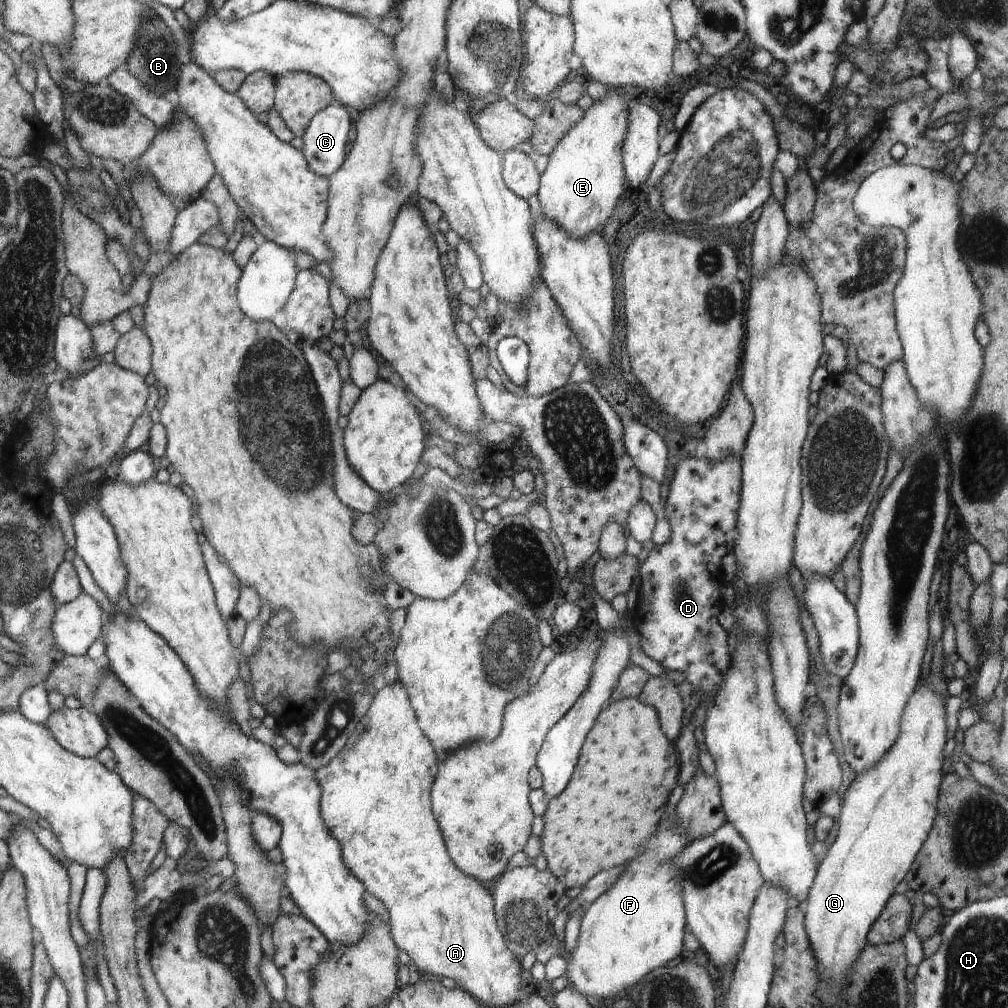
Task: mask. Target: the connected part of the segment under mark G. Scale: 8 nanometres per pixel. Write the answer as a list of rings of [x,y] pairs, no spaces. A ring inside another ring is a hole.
[[[929,675],[921,678],[908,698],[893,747],[884,753],[877,765],[858,773],[848,786],[837,818],[838,835],[834,843],[827,847],[826,857],[817,868],[817,875],[803,903],[806,934],[816,961],[817,997],[822,1007],[832,1007],[841,999],[843,989],[849,984],[847,977],[868,943],[868,931],[894,894],[894,888],[905,879],[936,818],[939,788],[946,769],[944,745],[948,740],[948,731],[945,702],[949,695],[937,694],[932,690]]]

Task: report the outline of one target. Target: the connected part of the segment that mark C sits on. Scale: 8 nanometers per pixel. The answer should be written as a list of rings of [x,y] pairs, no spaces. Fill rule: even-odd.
[[[338,102],[315,114],[302,137],[303,154],[317,175],[329,178],[342,166],[353,123],[345,106]]]

